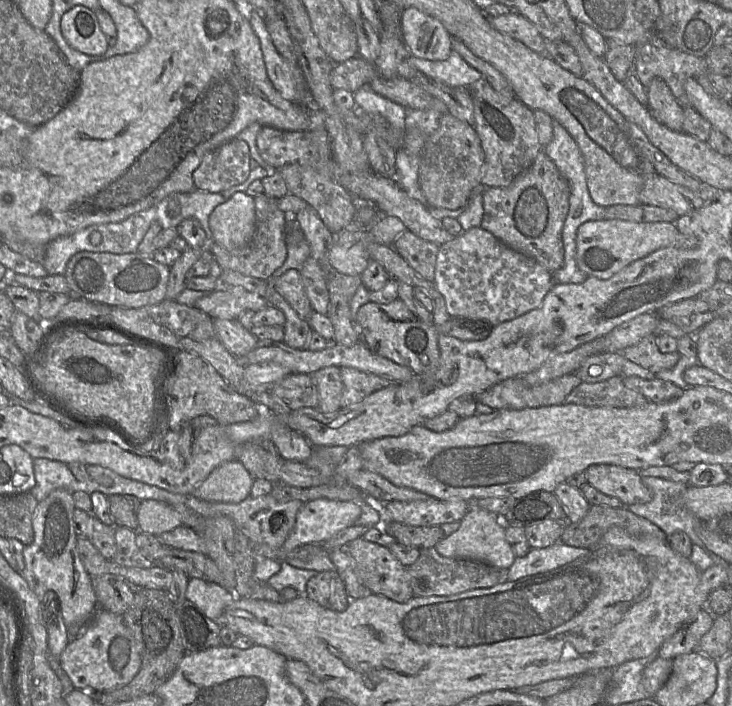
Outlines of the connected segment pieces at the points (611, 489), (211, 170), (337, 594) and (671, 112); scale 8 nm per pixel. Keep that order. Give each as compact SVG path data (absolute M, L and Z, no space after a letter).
M610 464L591 465L587 470L588 483L605 495L618 498L625 506L646 504L653 498L652 491L643 483L639 471Z
M239 138L230 139L207 152L193 173L195 188L221 193L243 183L251 172L250 149Z
M323 571L312 577L307 582L305 595L319 605L337 612L345 611L351 601L337 571Z
M654 79L648 87L648 109L661 124L677 132L683 131L685 107L674 97L667 83Z

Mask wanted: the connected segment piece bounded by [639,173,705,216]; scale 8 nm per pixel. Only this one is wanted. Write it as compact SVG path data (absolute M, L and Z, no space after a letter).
M657 173L646 180L639 198L643 204L671 209L678 216L685 216L705 205L699 195Z

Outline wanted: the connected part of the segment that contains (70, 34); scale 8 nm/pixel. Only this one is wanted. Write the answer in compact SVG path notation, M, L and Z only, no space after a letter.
M85 6L69 9L61 17L60 26L67 43L81 53L101 55L109 47L96 14Z

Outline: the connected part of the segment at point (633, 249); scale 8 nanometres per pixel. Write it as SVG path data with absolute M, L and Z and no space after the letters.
M604 219L589 221L580 226L577 234L576 260L578 267L589 277L608 280L628 265L659 249L670 246L693 249L698 244L696 236L680 233L675 223L637 223Z

